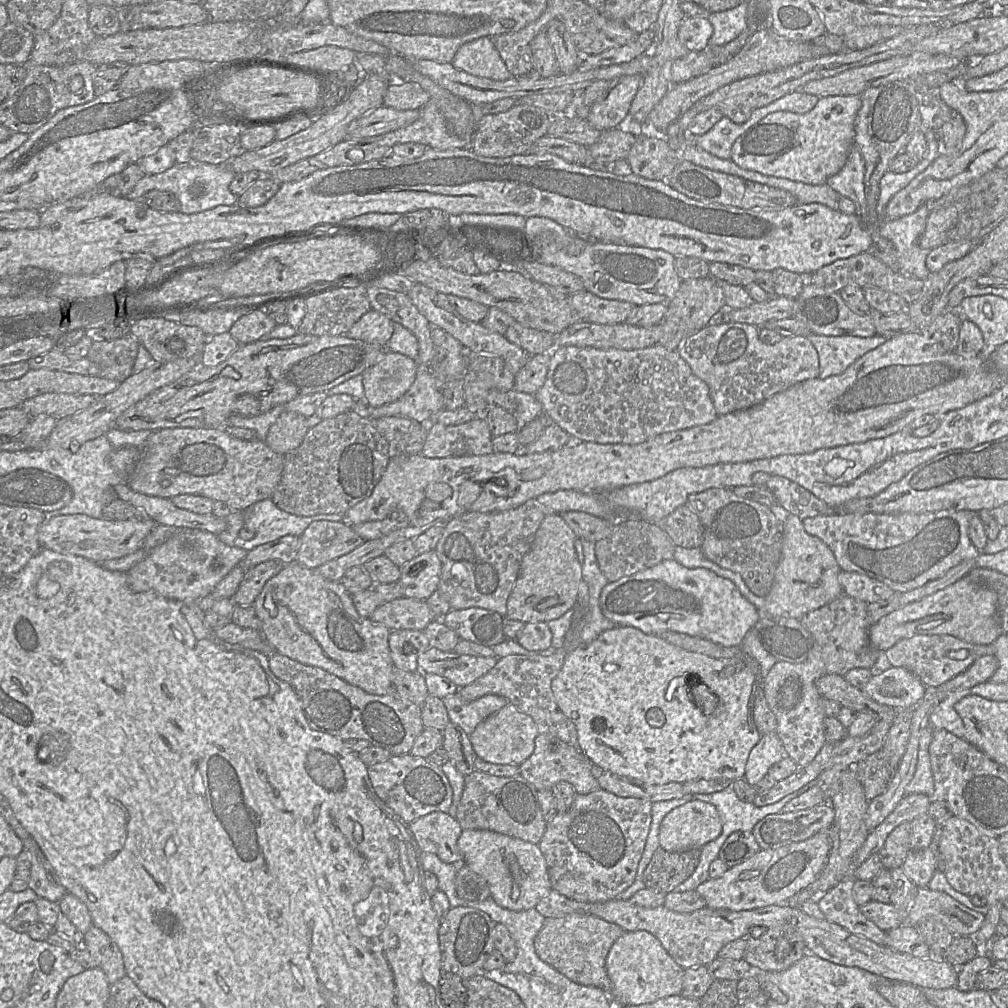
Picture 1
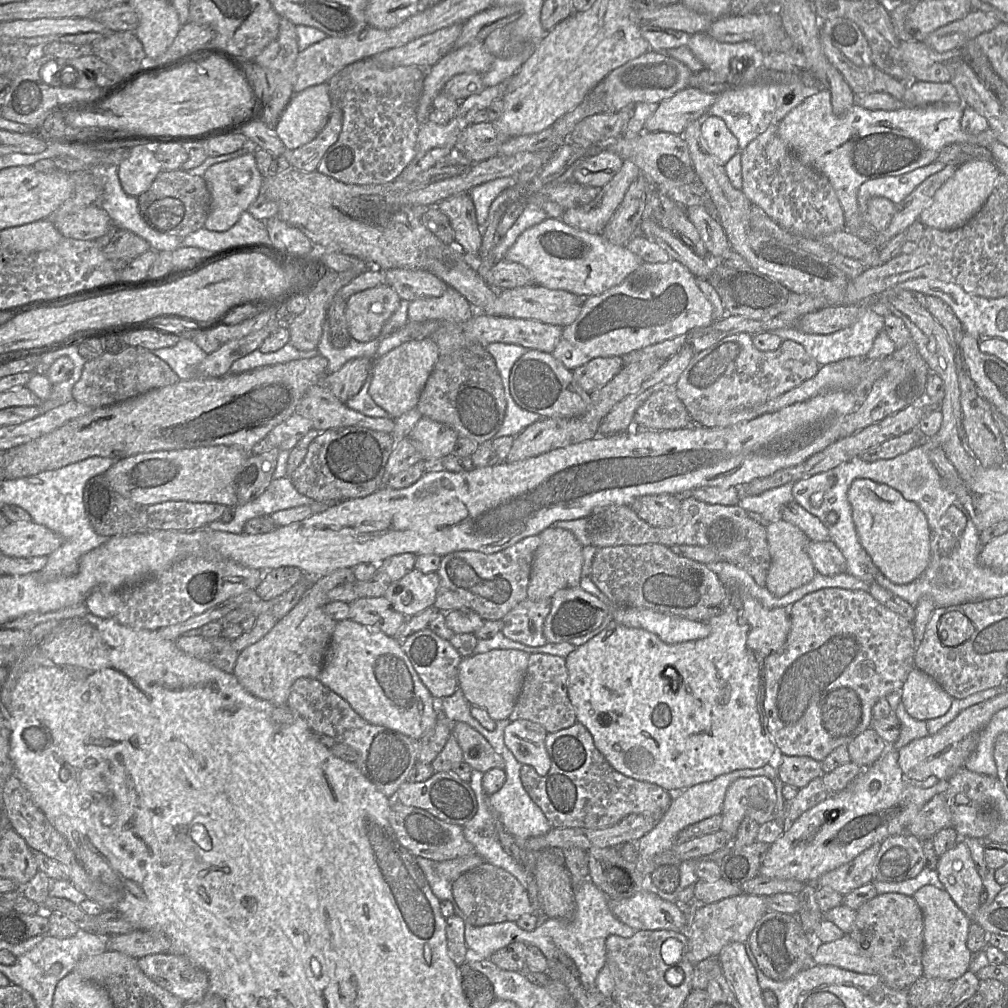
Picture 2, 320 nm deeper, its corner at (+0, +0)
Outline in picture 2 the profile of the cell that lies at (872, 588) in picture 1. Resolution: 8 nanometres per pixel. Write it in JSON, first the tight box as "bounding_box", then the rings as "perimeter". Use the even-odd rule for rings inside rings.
{"bounding_box":[807,541,846,576],"perimeter":[[[810,541],[807,553],[818,573],[824,576],[846,573],[846,558],[832,541]]]}

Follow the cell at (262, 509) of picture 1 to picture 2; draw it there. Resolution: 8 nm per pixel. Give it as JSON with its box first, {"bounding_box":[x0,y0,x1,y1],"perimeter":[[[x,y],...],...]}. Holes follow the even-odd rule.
{"bounding_box":[205,477,315,534],"perimeter":[[[289,477],[273,479],[268,488],[254,501],[234,507],[234,517],[229,522],[216,520],[205,529],[240,534],[245,523],[260,516],[271,516],[273,513],[315,503],[312,499],[300,494],[294,488]]]}

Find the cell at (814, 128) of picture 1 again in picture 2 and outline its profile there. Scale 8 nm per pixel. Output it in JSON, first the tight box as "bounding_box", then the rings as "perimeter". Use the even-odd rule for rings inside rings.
{"bounding_box":[778,88,997,233],"perimeter":[[[820,88],[781,120],[778,135],[804,164],[828,178],[845,212],[845,230],[855,233],[864,225],[857,196],[860,186],[867,180],[928,165],[947,145],[970,143],[989,147],[997,141],[989,128],[978,134],[962,129],[963,106],[962,103],[943,102],[881,110],[854,104],[845,115],[837,116],[833,113],[830,92]]]}

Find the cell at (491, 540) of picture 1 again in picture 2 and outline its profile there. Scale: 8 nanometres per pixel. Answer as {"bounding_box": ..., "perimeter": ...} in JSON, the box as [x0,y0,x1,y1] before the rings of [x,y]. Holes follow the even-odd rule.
{"bounding_box":[434,535,540,621],"perimeter":[[[533,535],[492,554],[462,550],[441,557],[437,571],[440,583],[434,607],[443,613],[474,611],[484,621],[501,620],[518,603],[527,598],[532,559],[539,544],[540,536]]]}

